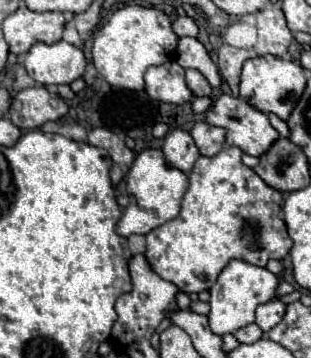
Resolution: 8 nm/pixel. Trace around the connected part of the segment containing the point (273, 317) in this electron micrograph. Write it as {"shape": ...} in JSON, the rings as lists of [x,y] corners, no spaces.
{"shape":[[[272,299],[256,309],[256,325],[262,331],[270,331],[274,325],[282,321],[284,311],[286,311],[286,305],[280,299]]]}

